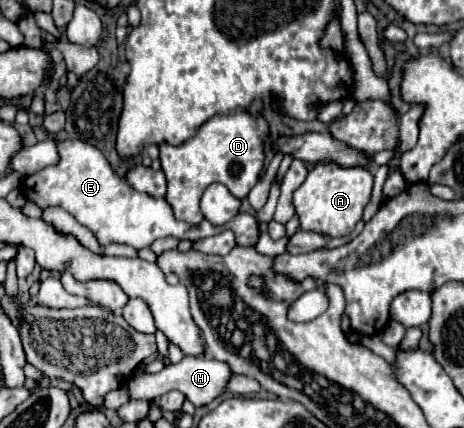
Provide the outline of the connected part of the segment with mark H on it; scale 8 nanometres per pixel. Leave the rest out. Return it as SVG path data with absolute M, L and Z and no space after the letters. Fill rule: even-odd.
M183 356L183 360L179 364L171 364L157 374L143 374L143 372L135 374L129 380L129 390L131 390L133 400L137 400L137 398L155 400L155 398L167 394L169 390L181 390L195 406L207 406L209 402L213 402L217 396L221 396L225 392L231 376L233 376L233 372L231 372L227 362L219 362L213 358Z

